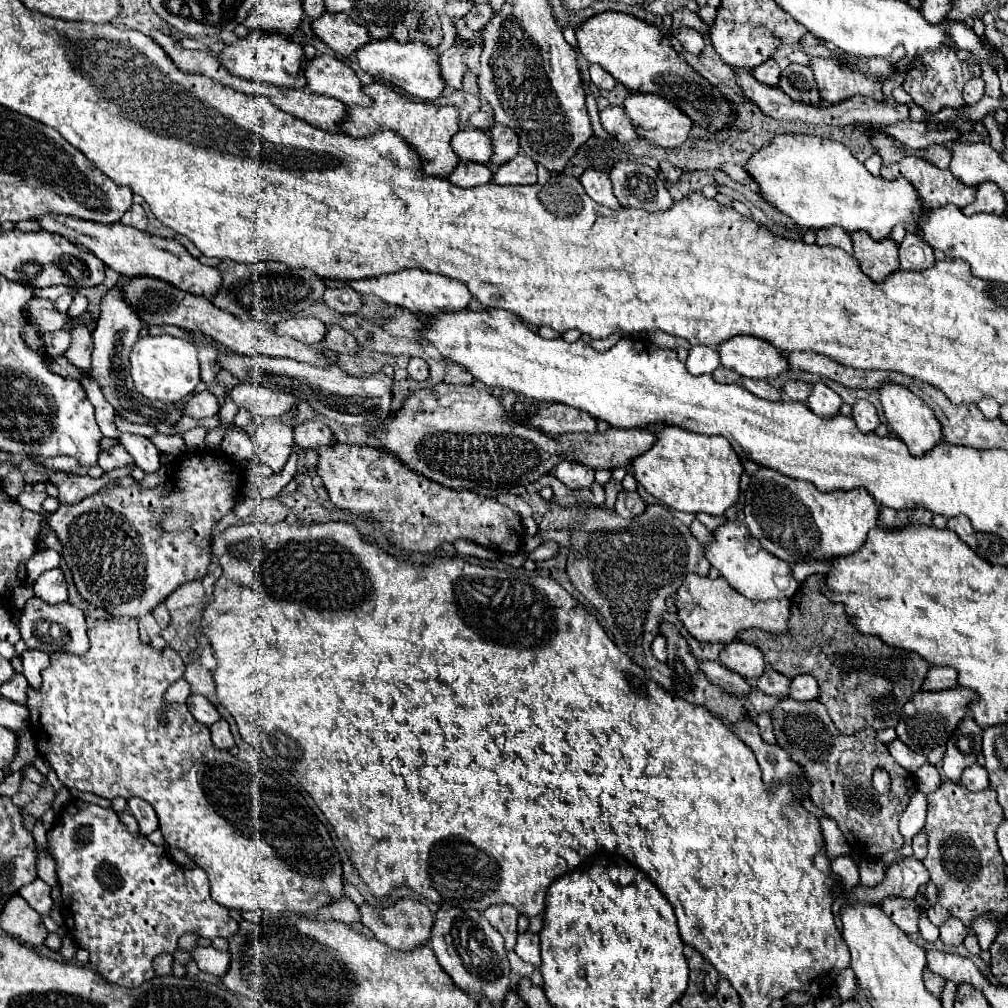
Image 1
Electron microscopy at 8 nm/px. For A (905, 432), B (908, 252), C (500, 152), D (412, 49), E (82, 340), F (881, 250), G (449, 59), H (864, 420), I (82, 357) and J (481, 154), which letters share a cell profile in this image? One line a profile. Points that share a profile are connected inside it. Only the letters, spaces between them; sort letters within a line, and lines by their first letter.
A
B
C
D
E I
F
G
H
J

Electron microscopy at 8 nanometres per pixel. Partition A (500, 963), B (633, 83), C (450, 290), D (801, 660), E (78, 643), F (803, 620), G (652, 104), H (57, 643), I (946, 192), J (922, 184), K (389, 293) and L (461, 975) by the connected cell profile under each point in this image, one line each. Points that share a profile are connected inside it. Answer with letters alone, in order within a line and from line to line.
A L
B
C K
D F
E H
G
I J

